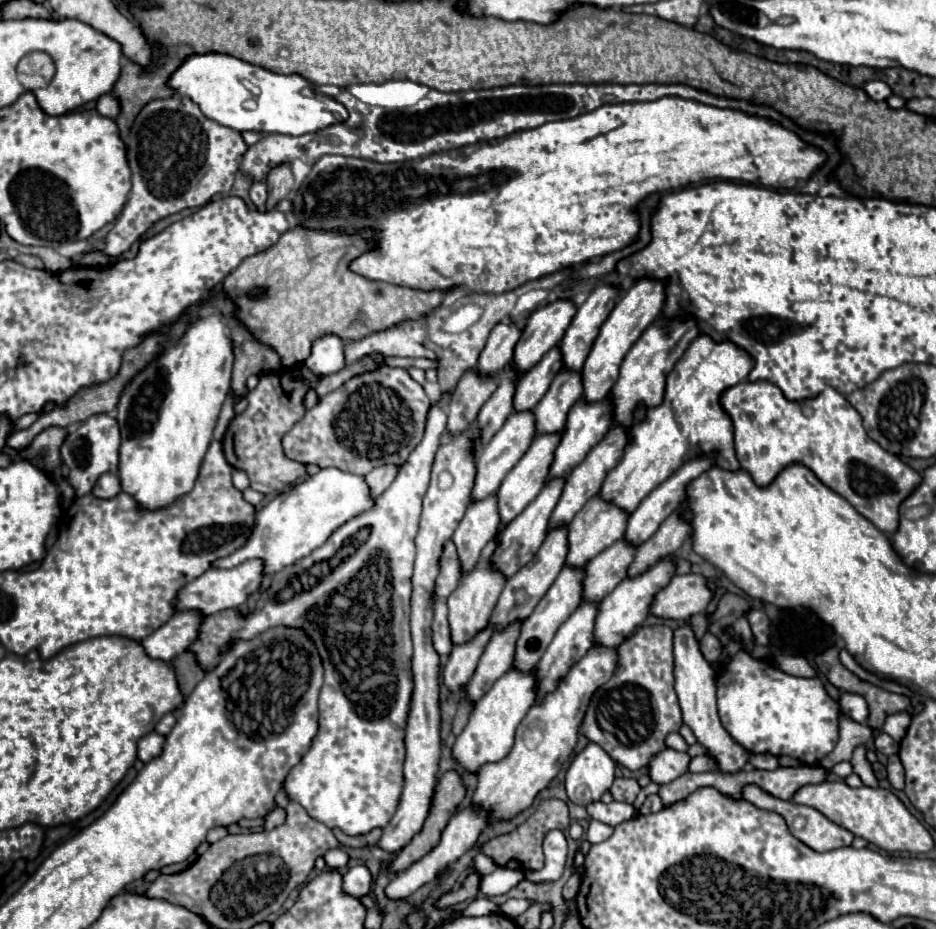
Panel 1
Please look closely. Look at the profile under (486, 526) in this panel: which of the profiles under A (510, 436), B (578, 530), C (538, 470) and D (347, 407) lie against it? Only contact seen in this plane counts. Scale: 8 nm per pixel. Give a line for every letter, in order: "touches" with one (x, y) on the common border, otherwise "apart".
A: touches (484, 498)
B: apart
C: touches (497, 511)
D: apart

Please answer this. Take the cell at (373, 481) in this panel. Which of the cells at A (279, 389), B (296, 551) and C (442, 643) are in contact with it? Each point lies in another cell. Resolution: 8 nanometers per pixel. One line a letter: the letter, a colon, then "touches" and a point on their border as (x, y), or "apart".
A: apart
B: touches (367, 488)
C: apart

